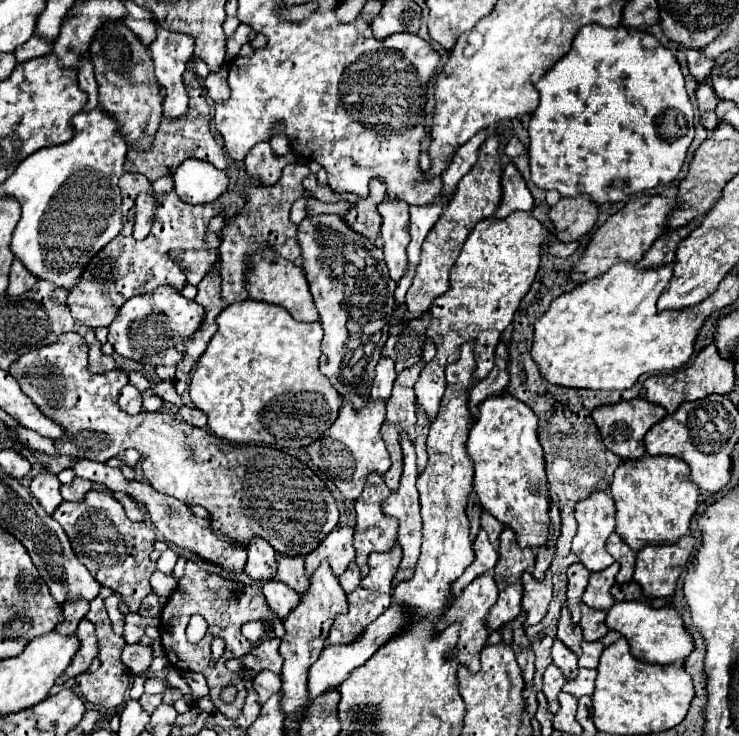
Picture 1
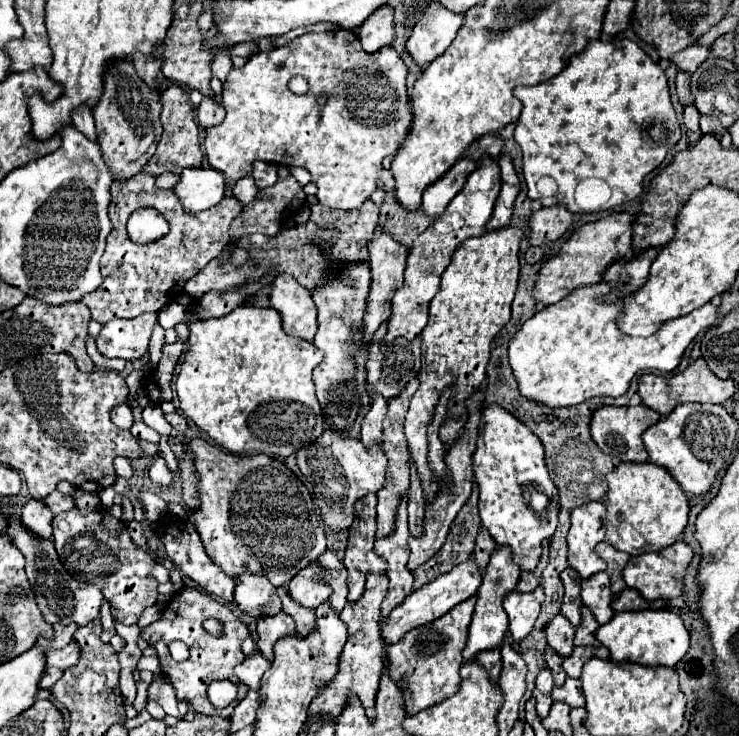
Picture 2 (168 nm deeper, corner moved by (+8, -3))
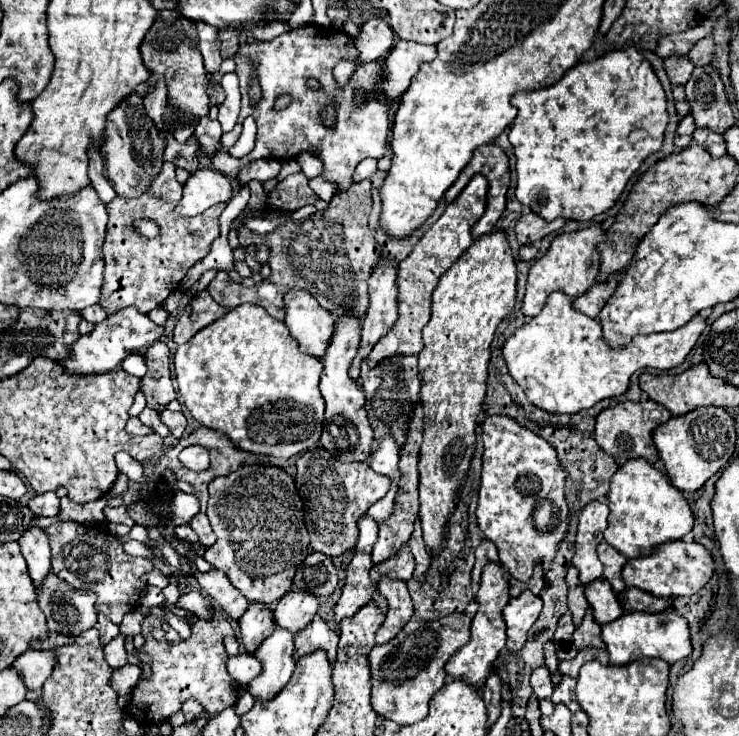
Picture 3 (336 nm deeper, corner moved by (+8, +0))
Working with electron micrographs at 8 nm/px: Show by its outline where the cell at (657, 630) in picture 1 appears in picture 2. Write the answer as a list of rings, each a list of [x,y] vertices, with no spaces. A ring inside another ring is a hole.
[[[640,610],[640,612],[618,612],[608,624],[600,626],[596,630],[596,638],[600,640],[602,646],[610,650],[610,660],[612,662],[636,662],[642,666],[676,666],[684,654],[688,652],[690,646],[690,634],[680,620],[678,614],[670,610]]]

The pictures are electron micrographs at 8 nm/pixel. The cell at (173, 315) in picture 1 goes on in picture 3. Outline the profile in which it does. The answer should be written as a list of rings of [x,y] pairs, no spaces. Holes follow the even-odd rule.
[[[122,309],[114,315],[108,315],[102,323],[94,327],[92,333],[80,337],[78,345],[74,347],[74,357],[70,357],[70,361],[62,361],[62,367],[68,373],[80,373],[80,375],[106,373],[116,369],[124,361],[124,357],[128,357],[132,351],[150,347],[160,335],[162,327],[154,325],[148,315],[138,313],[136,309]]]

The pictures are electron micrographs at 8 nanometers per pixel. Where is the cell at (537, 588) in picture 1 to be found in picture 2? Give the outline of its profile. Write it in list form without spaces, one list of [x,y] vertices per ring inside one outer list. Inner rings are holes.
[[[538,586],[530,594],[520,594],[520,592],[510,592],[504,600],[504,610],[510,618],[510,634],[516,642],[524,640],[530,630],[534,628],[534,622],[540,614],[540,604],[544,602],[544,592]]]

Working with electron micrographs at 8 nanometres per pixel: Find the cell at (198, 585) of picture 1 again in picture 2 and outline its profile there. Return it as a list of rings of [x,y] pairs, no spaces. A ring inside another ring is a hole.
[[[184,588],[178,594],[174,594],[174,598],[166,604],[162,620],[150,624],[148,628],[150,628],[150,632],[160,632],[162,634],[162,640],[156,642],[154,648],[158,650],[158,660],[160,660],[162,674],[168,676],[170,684],[174,686],[176,698],[186,700],[200,714],[210,714],[210,716],[218,714],[222,718],[230,718],[234,706],[248,692],[248,688],[242,682],[238,684],[238,678],[234,676],[234,666],[244,660],[244,654],[242,654],[240,646],[242,646],[244,638],[248,636],[248,626],[244,622],[240,622],[238,616],[226,604],[216,602],[216,598],[212,598],[210,594],[206,594],[202,590],[196,590],[196,588]],[[206,618],[220,620],[224,624],[224,628],[226,628],[226,634],[222,638],[210,636],[202,626],[202,622]],[[172,640],[182,640],[184,644],[188,644],[188,648],[190,648],[190,658],[188,660],[184,660],[184,662],[172,660],[172,656],[168,652],[168,642],[172,642]],[[214,680],[230,680],[230,682],[234,682],[238,686],[238,696],[230,706],[216,708],[216,706],[210,704],[206,690],[208,690],[210,682],[214,682]]]

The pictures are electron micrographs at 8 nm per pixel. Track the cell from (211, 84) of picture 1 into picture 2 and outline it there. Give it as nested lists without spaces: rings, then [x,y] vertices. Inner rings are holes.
[[[204,98],[198,108],[198,122],[202,128],[212,128],[222,124],[224,120],[224,106],[216,104],[214,98]]]

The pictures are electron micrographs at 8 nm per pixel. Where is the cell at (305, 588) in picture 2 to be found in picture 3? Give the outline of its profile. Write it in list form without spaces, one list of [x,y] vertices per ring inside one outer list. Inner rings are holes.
[[[288,591],[274,609],[274,621],[290,629],[290,633],[298,633],[306,627],[306,623],[312,621],[312,617],[318,611],[318,597],[306,591]]]

